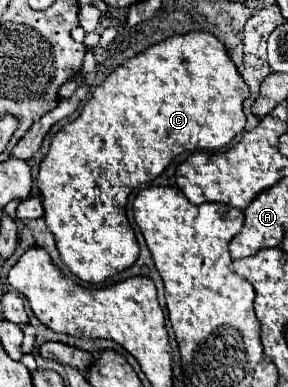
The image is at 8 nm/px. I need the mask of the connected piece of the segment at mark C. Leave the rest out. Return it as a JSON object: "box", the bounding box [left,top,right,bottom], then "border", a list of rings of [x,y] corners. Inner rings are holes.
{"box":[38,31,250,283],"border":[[[190,31],[186,35],[173,35],[168,39],[156,43],[150,47],[150,51],[142,51],[138,53],[136,57],[128,59],[126,63],[122,63],[120,67],[116,67],[102,85],[98,85],[90,97],[90,101],[84,105],[82,113],[66,123],[52,139],[50,143],[50,149],[46,153],[46,157],[42,159],[40,163],[40,173],[38,173],[38,189],[40,189],[40,195],[42,195],[42,205],[44,205],[44,219],[46,219],[46,225],[50,227],[50,231],[54,233],[56,237],[56,247],[60,251],[60,257],[62,261],[66,263],[66,267],[82,281],[86,283],[102,283],[106,281],[108,277],[114,277],[116,273],[128,269],[136,259],[138,259],[138,241],[134,237],[134,231],[128,223],[128,217],[126,217],[126,203],[128,203],[128,195],[140,187],[142,183],[148,183],[152,181],[154,177],[158,177],[172,161],[174,157],[178,157],[180,153],[186,153],[186,151],[200,151],[200,149],[222,149],[224,145],[228,145],[246,125],[246,115],[242,111],[242,101],[250,95],[248,91],[248,85],[246,81],[242,79],[242,75],[238,73],[236,65],[232,63],[232,59],[228,57],[222,41],[218,41],[212,33],[204,33],[204,31]]]}

